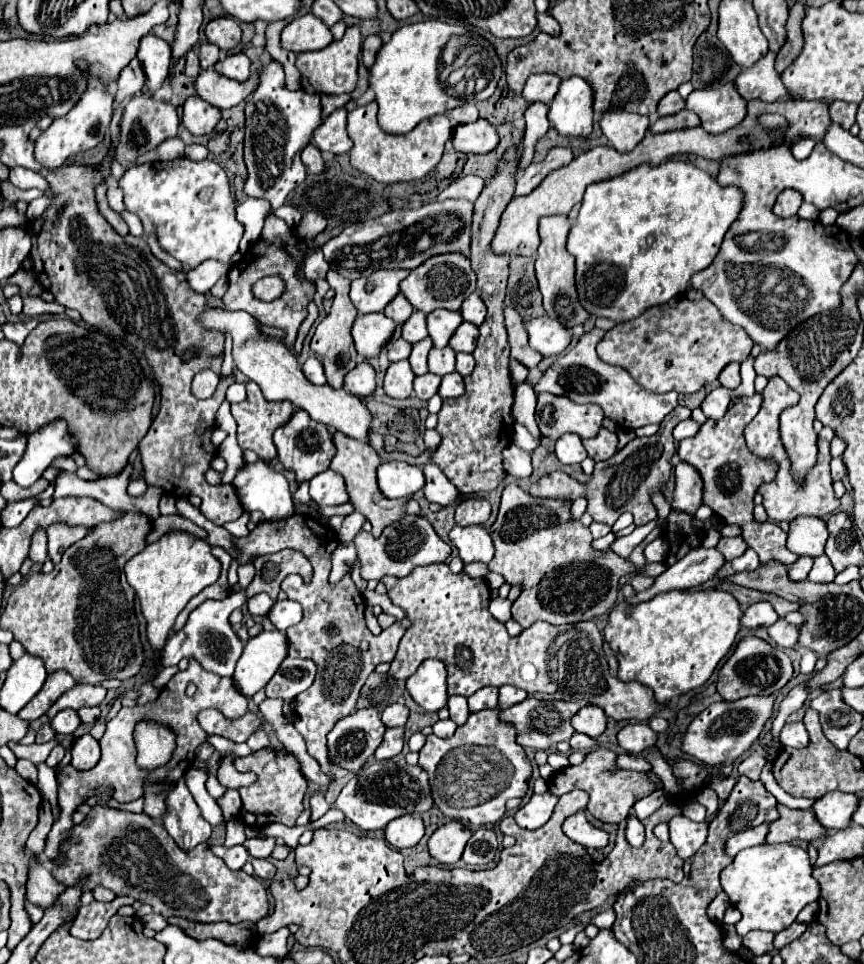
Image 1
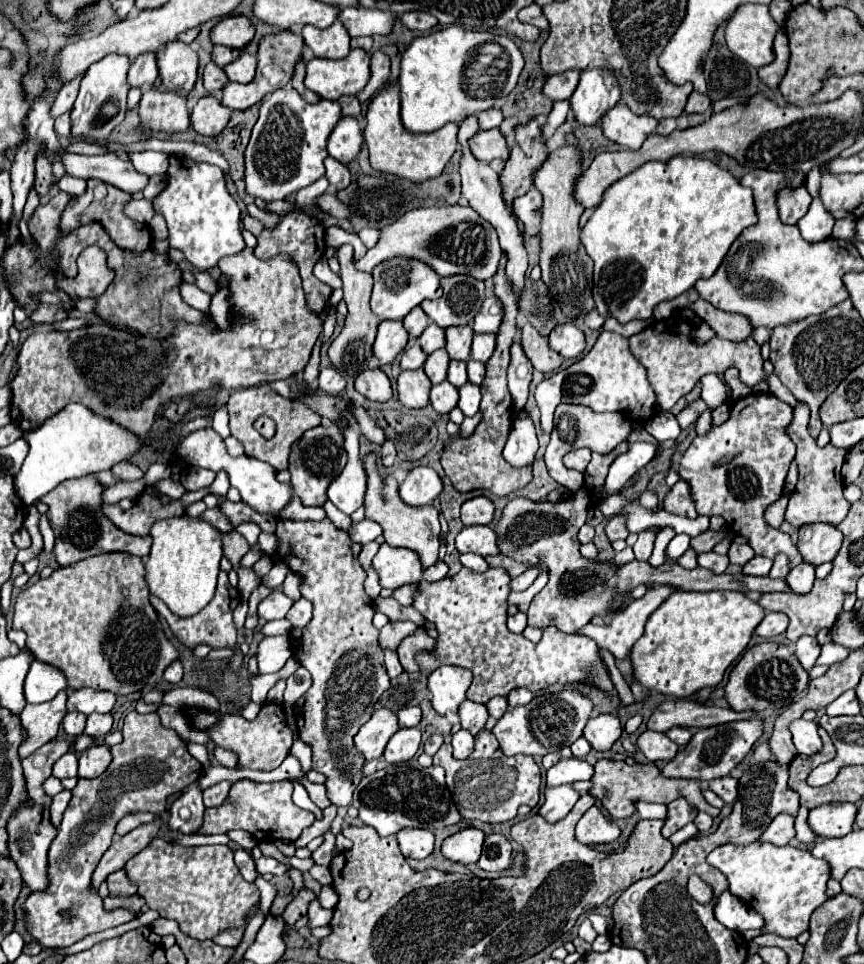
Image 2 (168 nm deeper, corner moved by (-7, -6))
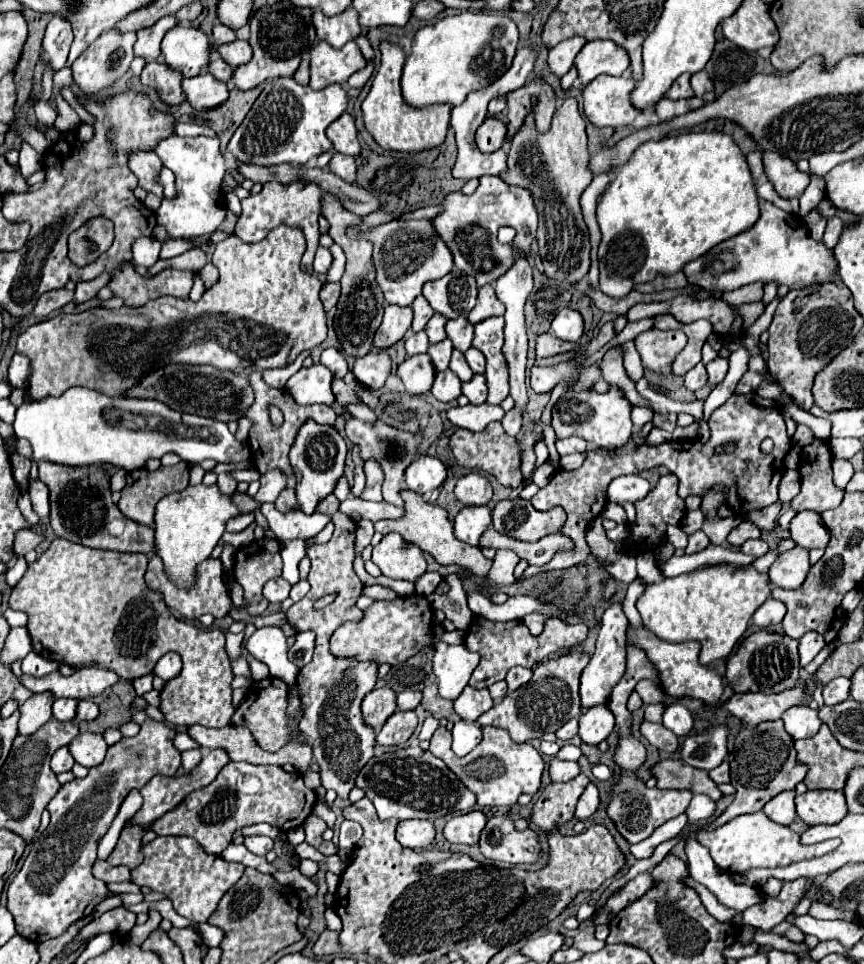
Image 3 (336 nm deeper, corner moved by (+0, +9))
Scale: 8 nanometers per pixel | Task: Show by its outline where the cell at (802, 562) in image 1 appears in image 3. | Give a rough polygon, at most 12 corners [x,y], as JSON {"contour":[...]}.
{"contour":[[792,548],[770,566],[780,588],[800,588],[810,570],[808,550]]}

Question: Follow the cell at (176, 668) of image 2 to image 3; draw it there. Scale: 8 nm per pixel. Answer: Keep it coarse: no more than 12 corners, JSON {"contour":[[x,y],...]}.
{"contour":[[175,652],[164,654],[154,674],[172,680],[182,670],[182,658]]}

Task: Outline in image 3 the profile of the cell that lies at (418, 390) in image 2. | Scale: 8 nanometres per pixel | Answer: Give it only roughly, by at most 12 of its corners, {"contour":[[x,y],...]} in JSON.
{"contour":[[426,354],[406,358],[396,374],[408,394],[430,392],[436,370]]}

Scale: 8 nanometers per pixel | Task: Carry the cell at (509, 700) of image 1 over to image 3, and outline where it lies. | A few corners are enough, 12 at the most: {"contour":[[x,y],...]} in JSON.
{"contour":[[512,668],[506,674],[508,692],[524,686],[532,678],[530,668]]}

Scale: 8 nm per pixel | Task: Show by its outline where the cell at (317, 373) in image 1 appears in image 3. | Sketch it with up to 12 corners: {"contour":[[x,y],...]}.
{"contour":[[334,348],[322,352],[320,364],[344,378],[348,372],[344,356]]}

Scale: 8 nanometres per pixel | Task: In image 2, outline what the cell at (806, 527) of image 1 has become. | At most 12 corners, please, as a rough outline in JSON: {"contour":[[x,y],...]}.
{"contour":[[827,523],[803,525],[797,549],[807,563],[835,559],[843,535]]}

